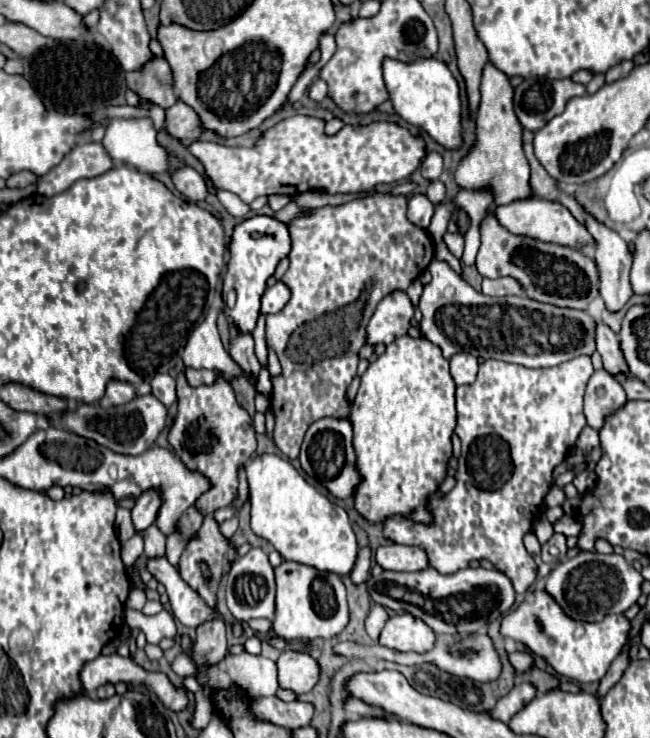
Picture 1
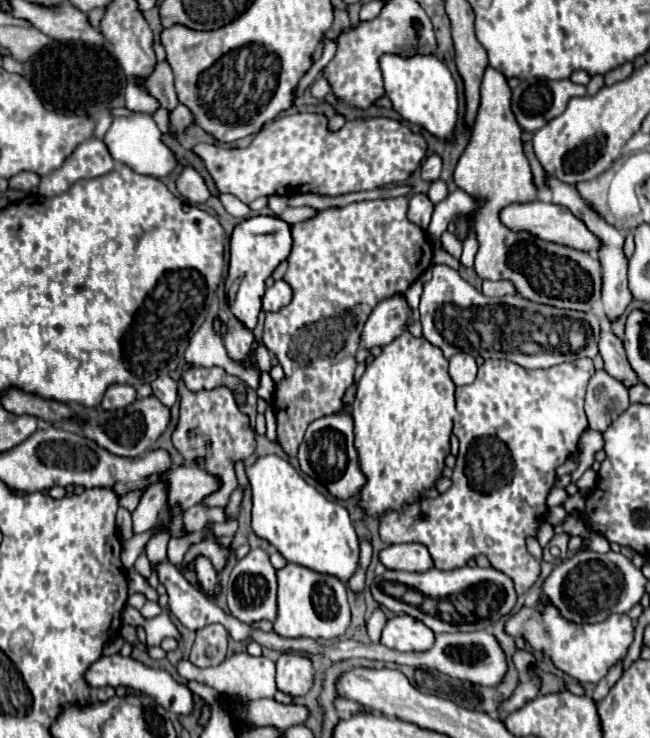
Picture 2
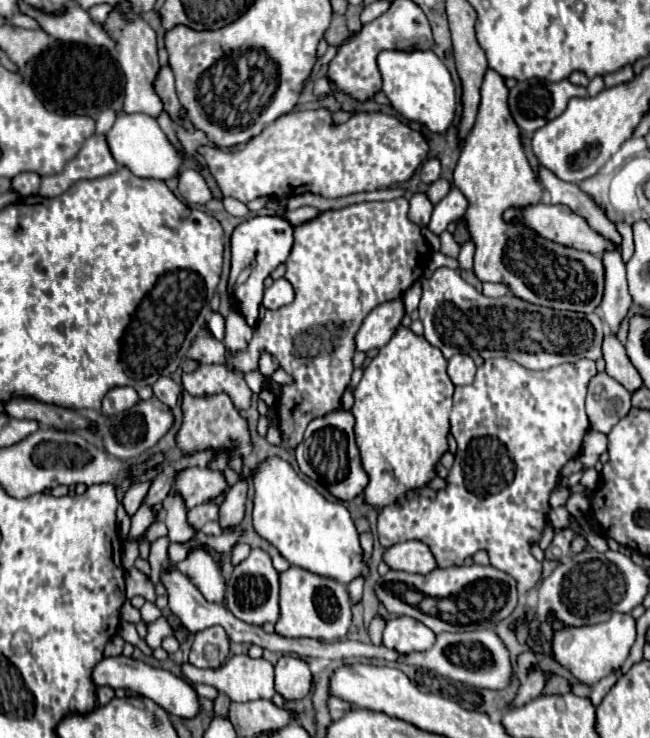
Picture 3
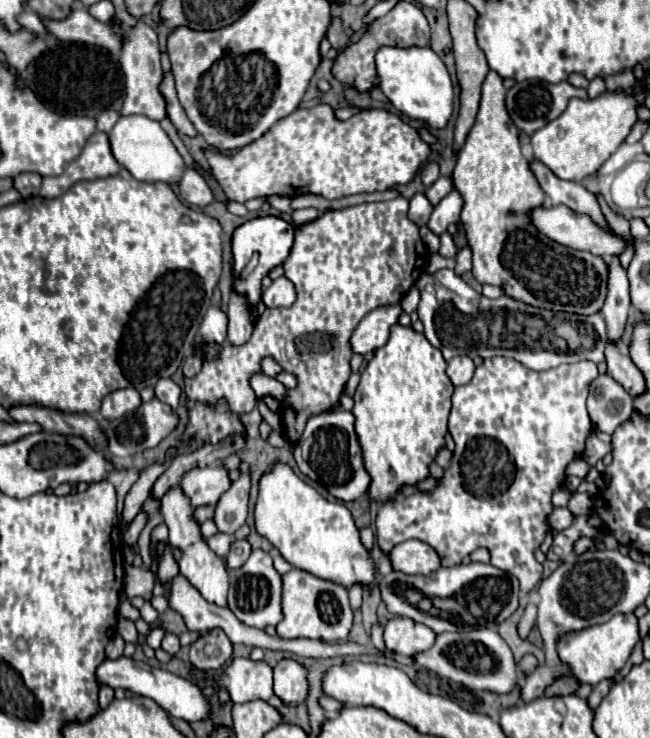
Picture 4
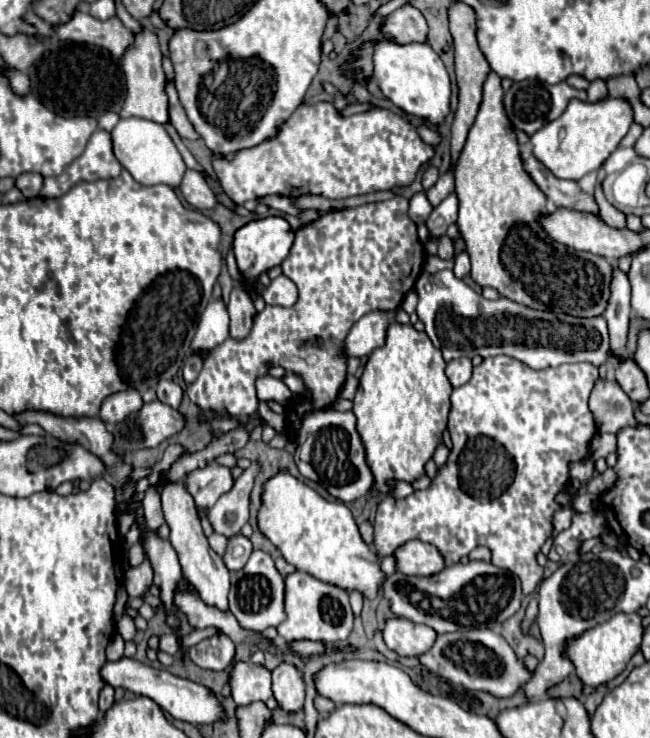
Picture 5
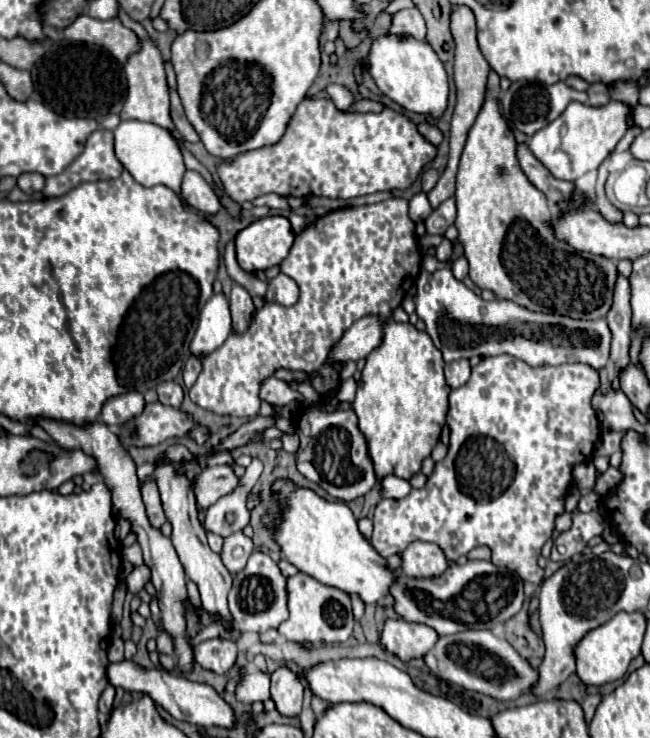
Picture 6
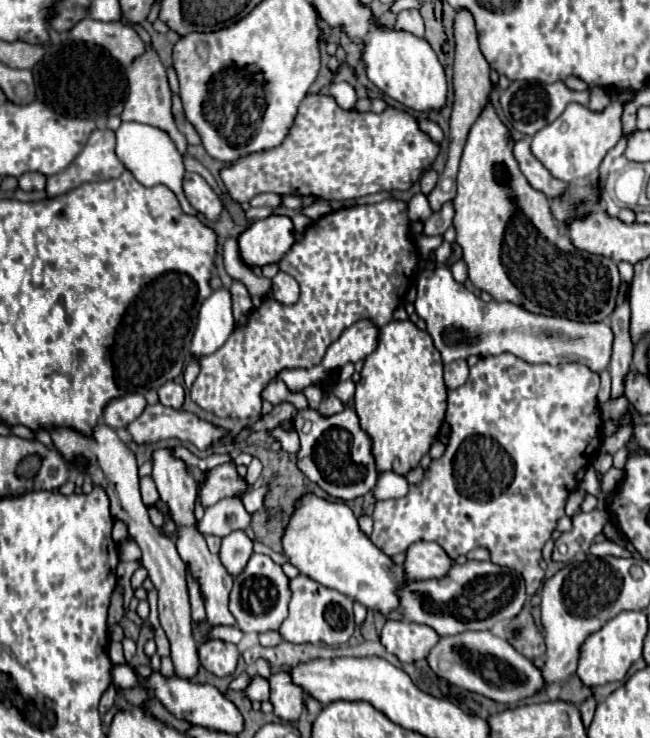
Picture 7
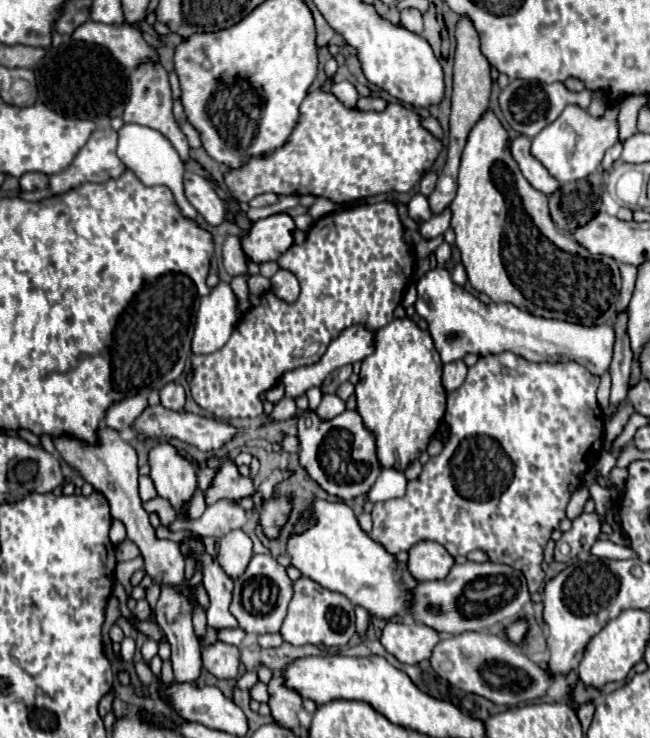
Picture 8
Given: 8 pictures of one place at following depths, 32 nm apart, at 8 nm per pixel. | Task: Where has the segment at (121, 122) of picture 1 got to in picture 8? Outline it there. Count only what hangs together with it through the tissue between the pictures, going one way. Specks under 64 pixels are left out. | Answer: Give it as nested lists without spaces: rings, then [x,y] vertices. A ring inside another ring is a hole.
[[[124,124],[118,130],[118,158],[124,162],[124,166],[128,170],[132,170],[136,174],[136,178],[142,184],[146,184],[146,186],[158,186],[158,184],[168,186],[174,192],[182,214],[188,218],[194,218],[194,220],[198,218],[198,212],[192,208],[192,204],[184,196],[184,188],[182,188],[184,162],[180,160],[176,148],[172,148],[172,142],[162,132],[156,132],[154,128],[144,128],[140,124]]]

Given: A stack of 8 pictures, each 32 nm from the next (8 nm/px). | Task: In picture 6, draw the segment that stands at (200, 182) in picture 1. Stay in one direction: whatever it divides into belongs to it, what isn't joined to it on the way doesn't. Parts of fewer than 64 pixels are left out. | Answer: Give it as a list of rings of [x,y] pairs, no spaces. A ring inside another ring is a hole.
[[[188,170],[184,174],[184,182],[182,182],[182,196],[184,200],[196,208],[198,212],[206,212],[206,214],[214,214],[220,208],[218,196],[212,192],[212,188],[208,186],[208,182],[198,174]]]

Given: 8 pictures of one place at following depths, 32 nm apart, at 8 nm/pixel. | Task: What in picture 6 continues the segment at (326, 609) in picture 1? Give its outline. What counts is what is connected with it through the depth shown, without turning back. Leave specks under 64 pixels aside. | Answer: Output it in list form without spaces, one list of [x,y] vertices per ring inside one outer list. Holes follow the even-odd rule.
[[[298,572],[288,578],[288,620],[278,626],[278,632],[290,642],[346,642],[352,634],[354,616],[350,606],[350,596],[338,588],[328,588],[312,576]]]

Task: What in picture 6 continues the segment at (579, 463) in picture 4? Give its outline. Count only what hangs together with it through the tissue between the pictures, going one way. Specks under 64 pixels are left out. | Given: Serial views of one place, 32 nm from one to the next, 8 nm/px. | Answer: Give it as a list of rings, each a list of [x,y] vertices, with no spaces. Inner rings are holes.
[[[592,462],[577,464],[572,471],[573,479],[581,489],[592,490],[597,478],[597,471]]]

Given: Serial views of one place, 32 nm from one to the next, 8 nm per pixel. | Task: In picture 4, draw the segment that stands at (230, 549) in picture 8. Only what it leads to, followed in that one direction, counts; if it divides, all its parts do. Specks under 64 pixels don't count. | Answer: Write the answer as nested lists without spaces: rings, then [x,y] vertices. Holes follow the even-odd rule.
[[[238,540],[238,542],[234,542],[232,548],[230,548],[228,566],[230,566],[232,570],[236,570],[236,568],[240,568],[240,566],[248,560],[248,556],[250,556],[250,544],[248,544],[246,540]]]

